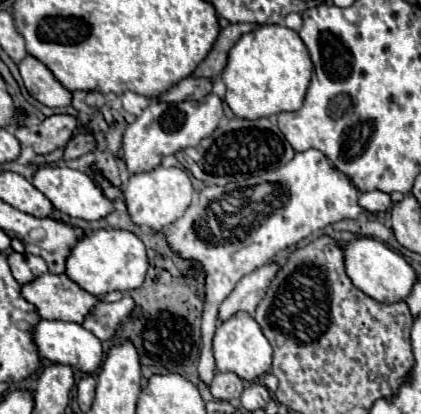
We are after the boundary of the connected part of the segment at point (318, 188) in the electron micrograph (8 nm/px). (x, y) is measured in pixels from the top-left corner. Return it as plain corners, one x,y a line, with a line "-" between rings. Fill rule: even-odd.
306,150
264,176
252,176
244,182
230,182
226,186
204,186
186,214
162,230
168,244
182,258
196,258
206,268
206,306
198,364
200,382
210,386
216,374
212,336
218,322
218,304
232,292
236,282
264,266
276,252
298,244
328,224
344,218
358,218
362,210
354,182
336,170
320,150

